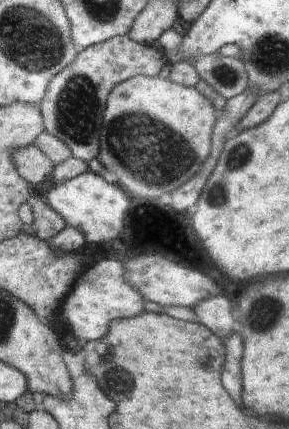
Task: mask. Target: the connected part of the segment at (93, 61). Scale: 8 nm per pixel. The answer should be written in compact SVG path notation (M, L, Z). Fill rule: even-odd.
M128 34L77 51L74 63L67 65L50 81L46 96L39 105L45 120L44 130L65 143L74 158L84 162L97 158L99 133L111 89L138 75L159 75L161 67L165 65L165 53L161 47L133 41Z

